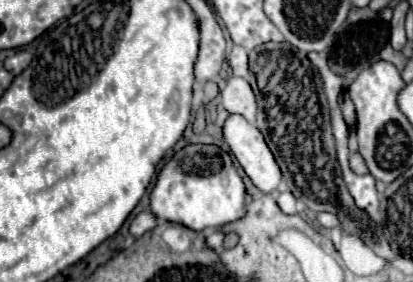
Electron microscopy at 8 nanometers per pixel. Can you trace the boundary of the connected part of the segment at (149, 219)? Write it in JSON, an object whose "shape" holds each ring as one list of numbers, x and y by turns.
{"shape":[[146,209,134,217,134,221,130,223,130,233,134,237,142,237,146,231,150,231,154,227,156,227,156,215,150,209]]}

